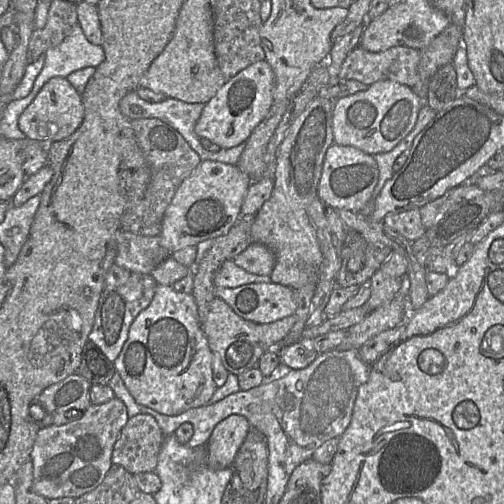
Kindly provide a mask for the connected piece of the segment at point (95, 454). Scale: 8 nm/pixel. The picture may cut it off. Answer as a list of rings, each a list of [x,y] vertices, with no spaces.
[[[115,396],[101,405],[90,405],[79,419],[62,425],[41,426],[30,453],[32,490],[47,500],[78,498],[94,490],[112,465],[114,445],[128,419],[126,405]]]

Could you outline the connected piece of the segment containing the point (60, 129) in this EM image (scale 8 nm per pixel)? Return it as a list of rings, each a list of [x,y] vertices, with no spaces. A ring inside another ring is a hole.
[[[53,77],[44,84],[33,101],[21,113],[18,126],[26,138],[50,144],[72,135],[83,122],[83,118],[84,107],[81,94],[66,78]]]

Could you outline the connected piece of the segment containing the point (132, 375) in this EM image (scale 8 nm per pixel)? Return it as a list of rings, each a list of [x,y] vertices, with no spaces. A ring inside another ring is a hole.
[[[157,285],[154,297],[130,326],[128,338],[114,362],[135,401],[168,416],[205,406],[217,386],[213,379],[213,351],[202,330],[192,293]]]

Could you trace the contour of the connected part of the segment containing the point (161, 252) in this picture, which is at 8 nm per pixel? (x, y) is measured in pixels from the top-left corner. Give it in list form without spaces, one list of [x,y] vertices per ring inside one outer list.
[[[119,230],[116,241],[115,264],[131,273],[151,274],[171,256],[162,247],[159,236],[143,236]]]

